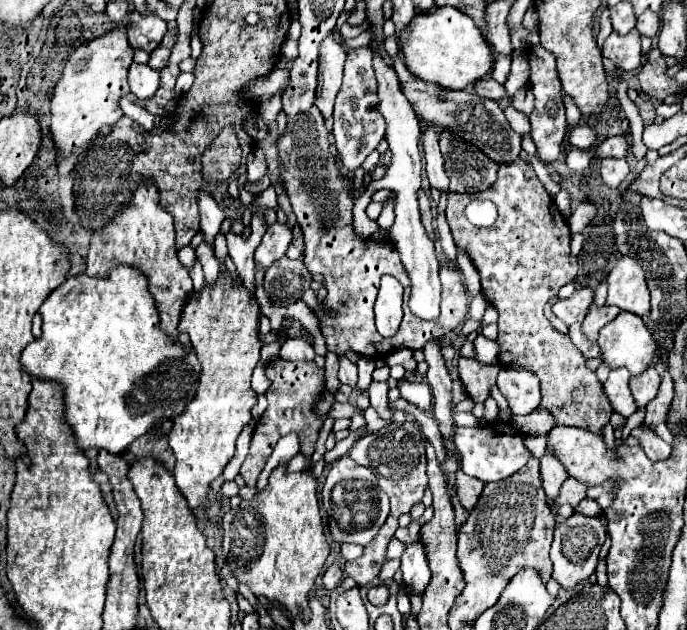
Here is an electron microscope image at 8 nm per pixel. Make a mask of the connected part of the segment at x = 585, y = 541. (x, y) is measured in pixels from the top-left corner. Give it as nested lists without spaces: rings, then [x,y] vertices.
[[[574,513],[570,519],[554,527],[554,541],[550,549],[550,559],[554,563],[552,579],[558,581],[562,589],[572,589],[578,583],[590,579],[596,569],[600,547],[606,541],[606,525],[600,517],[586,517],[582,513]]]

